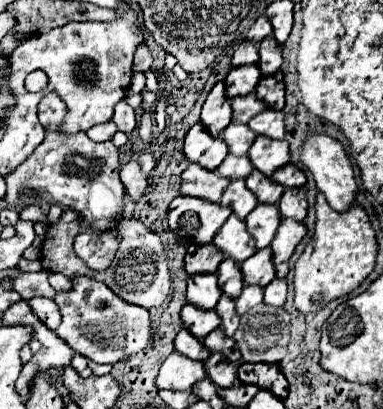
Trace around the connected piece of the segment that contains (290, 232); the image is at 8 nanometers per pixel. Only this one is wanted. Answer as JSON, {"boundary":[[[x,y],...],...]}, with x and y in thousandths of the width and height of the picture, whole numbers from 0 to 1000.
{"boundary":[[[736,538],[705,606],[710,606],[710,636],[715,636],[715,660],[726,680],[747,680],[752,670],[752,636],[773,606],[773,597],[794,582],[799,553],[773,538]]]}

